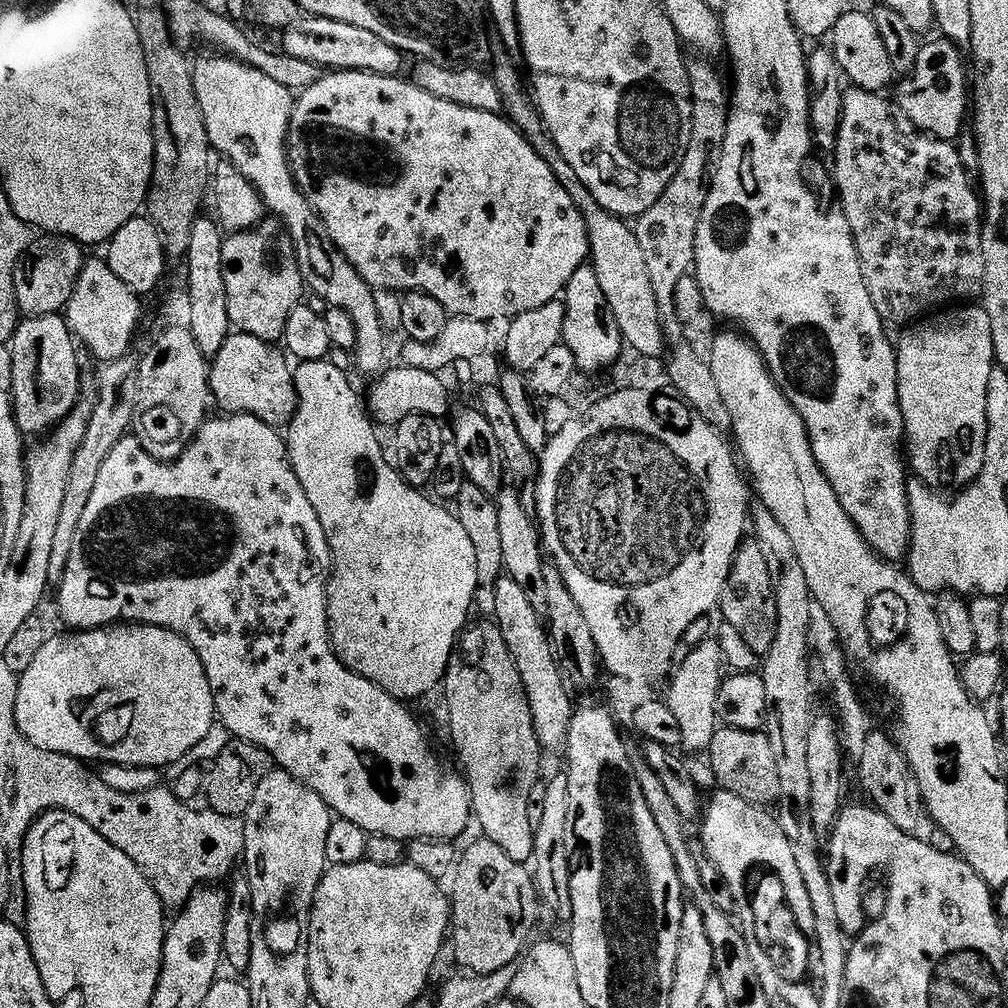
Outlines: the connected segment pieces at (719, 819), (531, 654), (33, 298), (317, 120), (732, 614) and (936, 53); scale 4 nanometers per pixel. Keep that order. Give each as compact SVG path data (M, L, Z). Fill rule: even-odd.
M716 790L711 793L711 798L707 801L706 811L702 817L702 823L699 825L700 836L699 843L704 846L704 854L708 855L711 862L716 864L718 870L721 871L722 878L729 886L731 894L734 894L734 900L739 908L739 915L744 918L750 916L750 895L748 895L748 871L756 868L761 864L764 868L776 872L778 884L782 887L794 886L800 884L800 890L810 890L809 881L806 874L800 869L800 860L796 857L796 848L792 845L790 837L784 833L784 828L779 824L781 821L775 815L771 816L767 807L759 804L751 804L746 802L746 798L738 798L738 794L730 794L723 790Z
M507 574L500 577L494 599L496 604L491 615L502 630L502 638L506 638L506 650L510 650L514 666L518 666L518 678L522 678L522 686L530 702L530 718L534 718L534 734L541 749L563 749L568 742L574 703L568 693L569 685L560 661L556 659L556 651L552 649L552 640L548 636L541 609L529 601L526 591Z
M41 235L33 239L14 274L14 290L21 313L29 316L54 316L63 313L74 294L76 279L84 268L85 249L68 236Z
M336 70L321 75L318 83L295 97L292 121L288 127L288 163L292 165L296 185L323 224L328 239L356 267L358 274L362 274L372 289L385 288L401 294L425 292L437 299L452 318L507 321L557 299L576 271L585 267L590 249L586 222L580 217L578 206L570 202L570 194L562 190L562 182L558 182L554 170L542 162L523 133L503 115L470 110L454 102L434 98L434 94L422 90L411 79L404 79L400 76L380 76L377 72Z
M745 539L736 551L718 612L724 615L725 622L744 639L744 644L750 651L757 652L757 657L760 658L767 656L770 646L774 646L774 634L778 634L778 606L772 596L770 570L766 567L762 546L758 546L755 539Z
M936 38L933 44L925 43L914 70L905 79L908 81L896 92L895 103L898 108L900 103L903 119L913 129L937 140L955 141L964 128L964 119L967 121L970 116L970 68L965 53L963 56L960 52L963 52L961 45L943 38Z

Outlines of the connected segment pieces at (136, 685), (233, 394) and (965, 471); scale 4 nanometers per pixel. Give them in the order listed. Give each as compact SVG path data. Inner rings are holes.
M121 622L107 628L90 628L87 630L68 630L58 634L42 646L40 653L30 662L29 668L18 676L18 698L16 699L16 722L20 731L30 742L39 748L45 748L58 754L72 756L75 760L93 762L101 760L104 764L125 764L128 768L164 768L167 764L176 764L184 760L210 731L210 726L218 720L214 706L214 694L210 690L210 682L206 678L206 670L190 642L184 636L174 634L165 628L153 624L129 624Z
M233 331L226 338L225 345L210 362L208 381L212 387L212 400L215 407L217 404L220 407L219 411L224 414L253 416L273 426L291 424L292 417L296 414L296 382L293 365L288 363L290 363L289 357L275 343L259 340L245 332Z
M952 306L947 310L937 311L919 322L903 329L904 337L900 344L895 345L896 365L898 366L898 398L900 399L900 409L904 419L904 430L906 433L906 452L910 457L910 468L916 472L921 481L933 490L945 490L944 488L956 488L952 490L963 490L969 484L974 483L980 476L980 471L984 468L986 458L986 446L988 445L988 411L986 410L986 398L990 390L990 378L997 367L996 359L998 353L994 348L994 334L991 333L991 322L983 307L980 306Z

